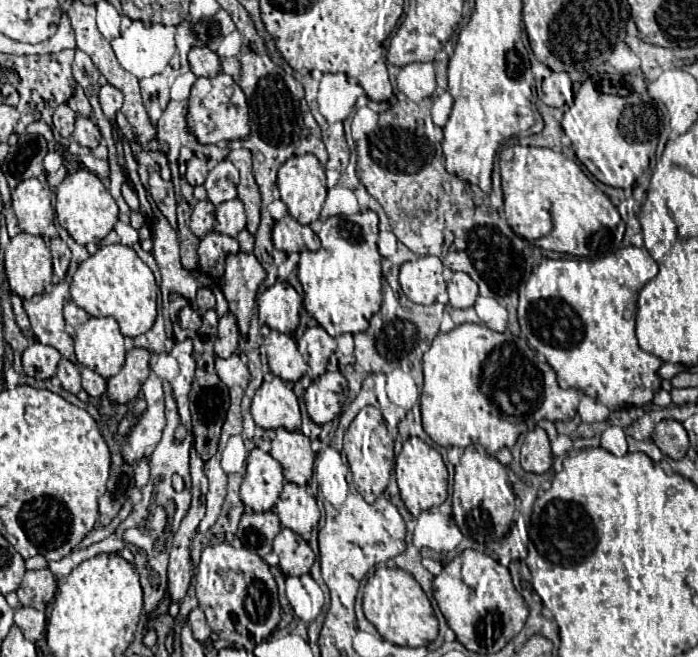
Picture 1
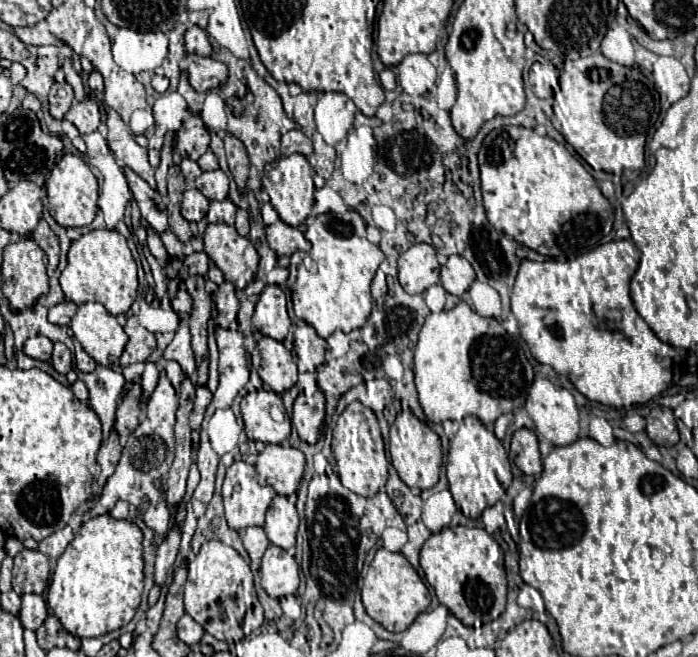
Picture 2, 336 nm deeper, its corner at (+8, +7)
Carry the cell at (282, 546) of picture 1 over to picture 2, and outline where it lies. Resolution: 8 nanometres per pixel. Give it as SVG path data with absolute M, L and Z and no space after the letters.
M271 544L261 562L261 584L273 598L295 594L299 586L299 564L287 550Z

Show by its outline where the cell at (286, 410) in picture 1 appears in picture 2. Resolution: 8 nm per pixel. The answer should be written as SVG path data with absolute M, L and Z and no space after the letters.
M273 390L247 392L241 400L241 416L245 432L251 440L265 444L281 444L291 434L291 420L285 412L283 400Z

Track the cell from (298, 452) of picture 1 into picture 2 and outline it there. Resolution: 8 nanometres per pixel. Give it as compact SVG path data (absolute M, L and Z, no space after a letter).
M267 444L257 458L259 484L269 484L277 494L291 496L297 492L305 470L305 456L301 450L283 444Z

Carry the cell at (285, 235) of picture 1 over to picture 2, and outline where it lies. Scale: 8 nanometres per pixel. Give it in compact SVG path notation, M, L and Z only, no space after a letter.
M281 220L267 226L267 244L277 252L277 256L291 256L297 250L309 252L311 248L309 240L303 236L299 228L293 228Z

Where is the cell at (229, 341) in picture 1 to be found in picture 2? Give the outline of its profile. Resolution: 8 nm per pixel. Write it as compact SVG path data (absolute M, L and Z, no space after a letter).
M223 282L219 286L219 290L215 292L215 308L217 308L215 324L221 326L221 328L229 328L231 322L235 322L237 310L239 310L239 302L237 302L233 284Z

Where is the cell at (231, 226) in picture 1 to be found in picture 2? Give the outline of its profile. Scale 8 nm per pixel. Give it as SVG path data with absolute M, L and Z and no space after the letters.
M213 170L213 172L203 172L197 180L197 190L207 198L207 200L225 200L229 194L229 178L225 176L223 170Z

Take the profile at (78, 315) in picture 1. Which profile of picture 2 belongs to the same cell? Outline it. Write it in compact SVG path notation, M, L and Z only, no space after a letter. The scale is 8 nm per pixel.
M63 300L63 302L55 304L53 308L49 308L49 322L57 324L57 326L69 326L75 310L77 310L77 306L71 300Z

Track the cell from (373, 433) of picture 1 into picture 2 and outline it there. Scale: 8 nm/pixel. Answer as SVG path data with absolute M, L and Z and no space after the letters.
M351 402L337 420L333 428L331 450L337 460L337 474L345 488L359 496L375 496L387 482L387 458L383 448L383 438L373 410L365 408L361 402Z

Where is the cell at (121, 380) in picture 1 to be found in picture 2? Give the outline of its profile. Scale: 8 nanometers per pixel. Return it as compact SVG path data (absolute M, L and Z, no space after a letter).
M129 318L125 324L125 334L129 336L129 342L119 358L121 368L127 368L135 362L145 362L149 358L149 354L155 350L155 336L151 332L147 332L137 318Z

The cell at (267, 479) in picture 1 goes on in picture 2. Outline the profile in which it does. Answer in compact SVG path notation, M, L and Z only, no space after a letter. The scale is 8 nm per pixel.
M243 460L233 462L227 468L223 482L225 518L229 528L243 530L247 526L263 526L273 496L273 488L259 486L253 464Z

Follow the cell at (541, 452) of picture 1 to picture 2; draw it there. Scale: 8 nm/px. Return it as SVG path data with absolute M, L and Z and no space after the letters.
M521 428L511 438L511 456L517 468L521 468L525 474L539 476L543 472L543 460L539 452L539 442L533 430Z

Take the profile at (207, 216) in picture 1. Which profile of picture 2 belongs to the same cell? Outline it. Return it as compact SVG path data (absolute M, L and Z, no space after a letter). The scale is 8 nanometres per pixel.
M185 190L183 204L181 204L181 216L189 222L199 222L205 218L205 212L209 210L209 200L199 190Z

